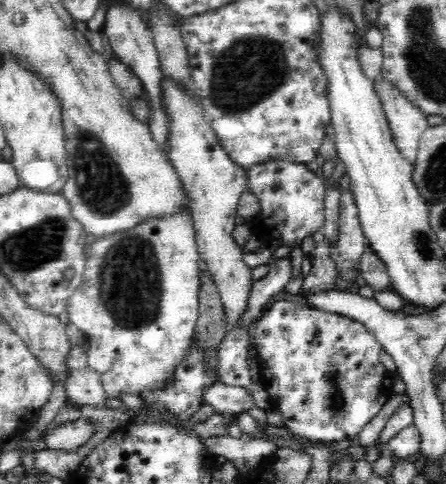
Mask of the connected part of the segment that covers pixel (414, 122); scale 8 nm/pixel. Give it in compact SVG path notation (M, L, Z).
M381 74L375 77L374 90L383 107L392 141L399 148L401 155L413 164L420 137L429 127L427 116L407 98L403 90L399 90Z

